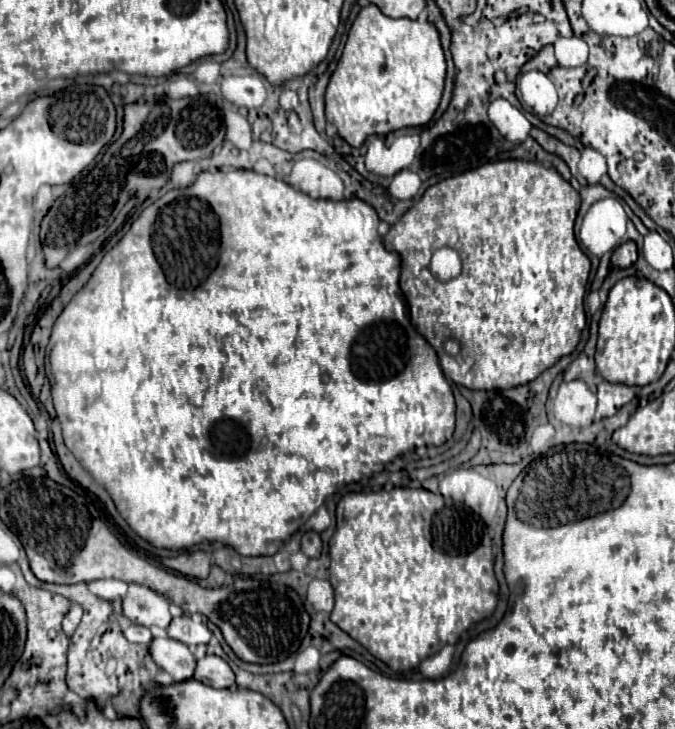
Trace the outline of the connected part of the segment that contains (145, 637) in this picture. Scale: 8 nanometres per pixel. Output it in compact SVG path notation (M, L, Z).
M131 624L123 630L123 636L129 640L129 642L137 642L137 644L149 644L153 640L153 634L149 632L149 628L145 626L139 626L139 624Z

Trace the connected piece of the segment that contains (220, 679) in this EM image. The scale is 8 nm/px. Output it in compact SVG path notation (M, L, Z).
M207 654L197 660L193 678L213 688L231 688L235 684L235 674L231 672L229 664L215 654Z

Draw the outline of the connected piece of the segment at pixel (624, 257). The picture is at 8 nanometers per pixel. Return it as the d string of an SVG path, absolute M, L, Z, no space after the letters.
M625 242L611 254L611 264L617 268L629 268L637 260L637 246L635 242Z

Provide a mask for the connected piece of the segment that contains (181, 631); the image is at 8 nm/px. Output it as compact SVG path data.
M179 616L179 618L173 618L169 628L167 628L167 634L169 638L173 640L179 640L187 646L197 646L197 644L207 644L209 638L211 638L211 632L209 628L201 622L201 620L193 620L191 616Z

